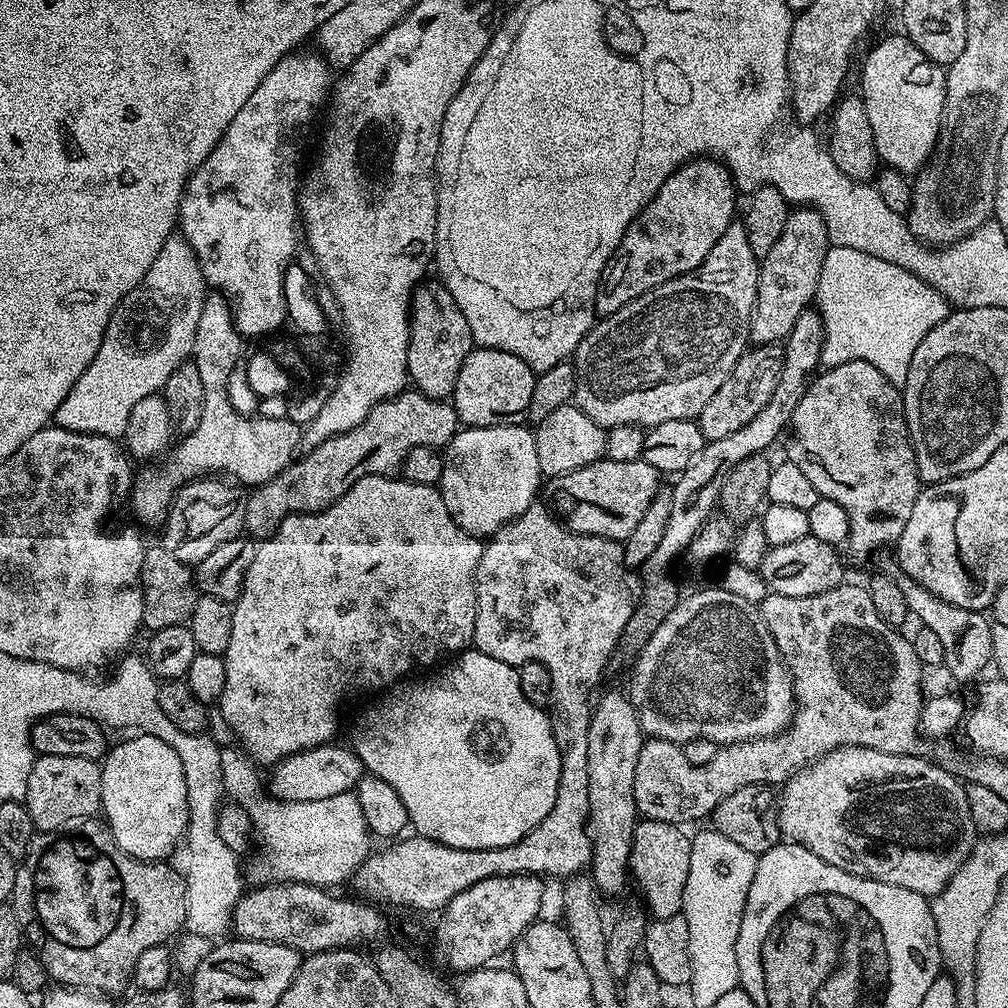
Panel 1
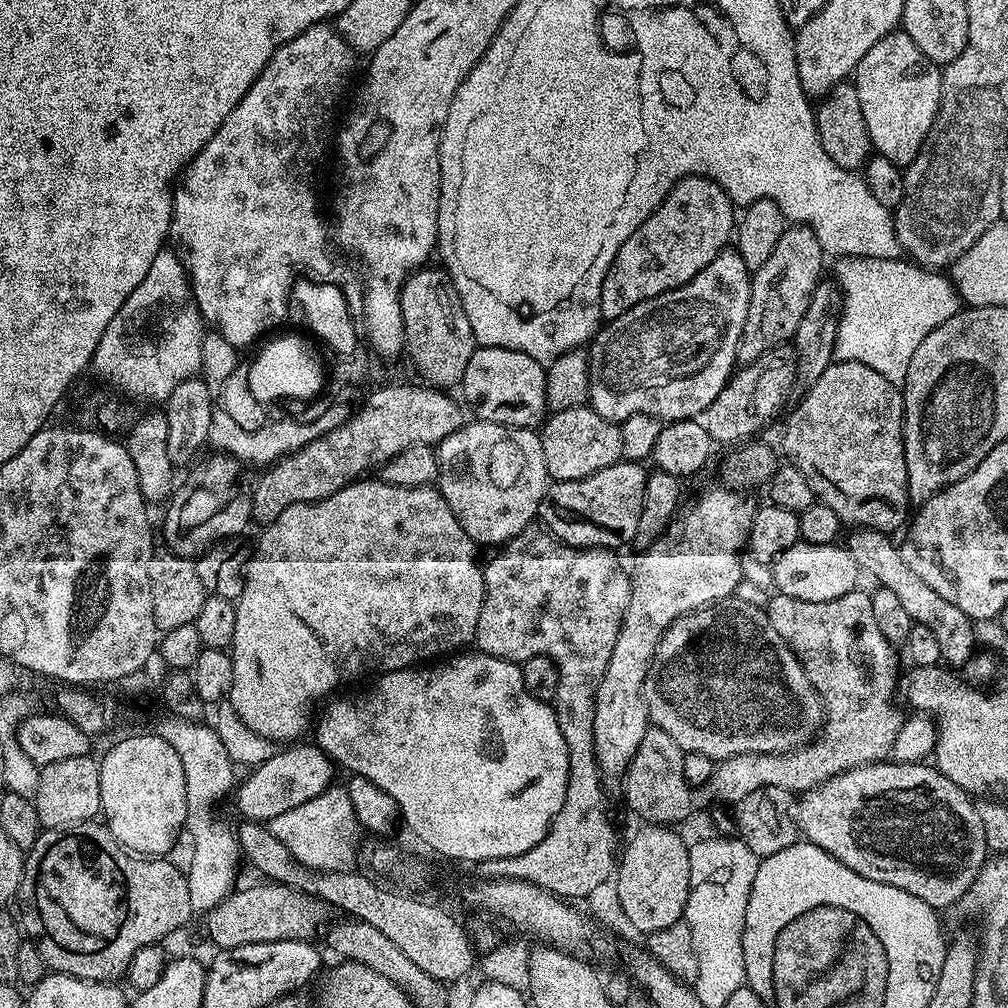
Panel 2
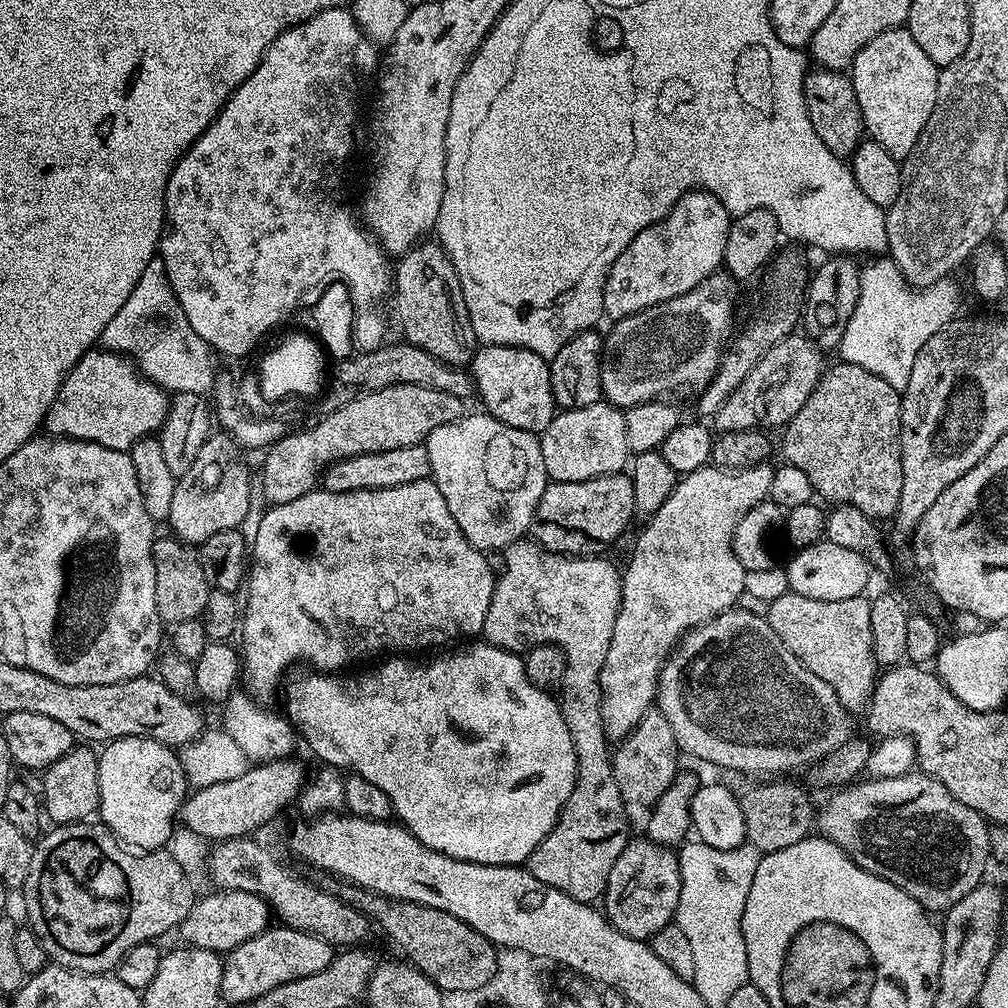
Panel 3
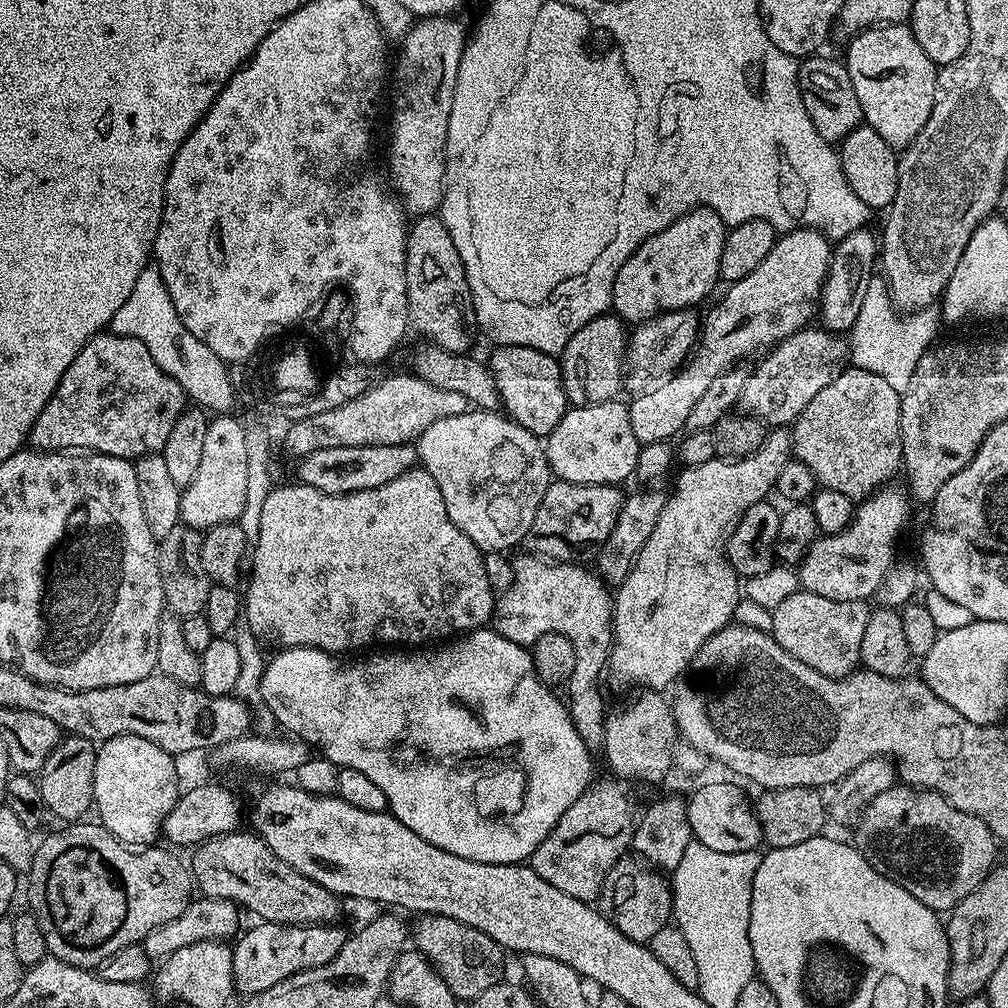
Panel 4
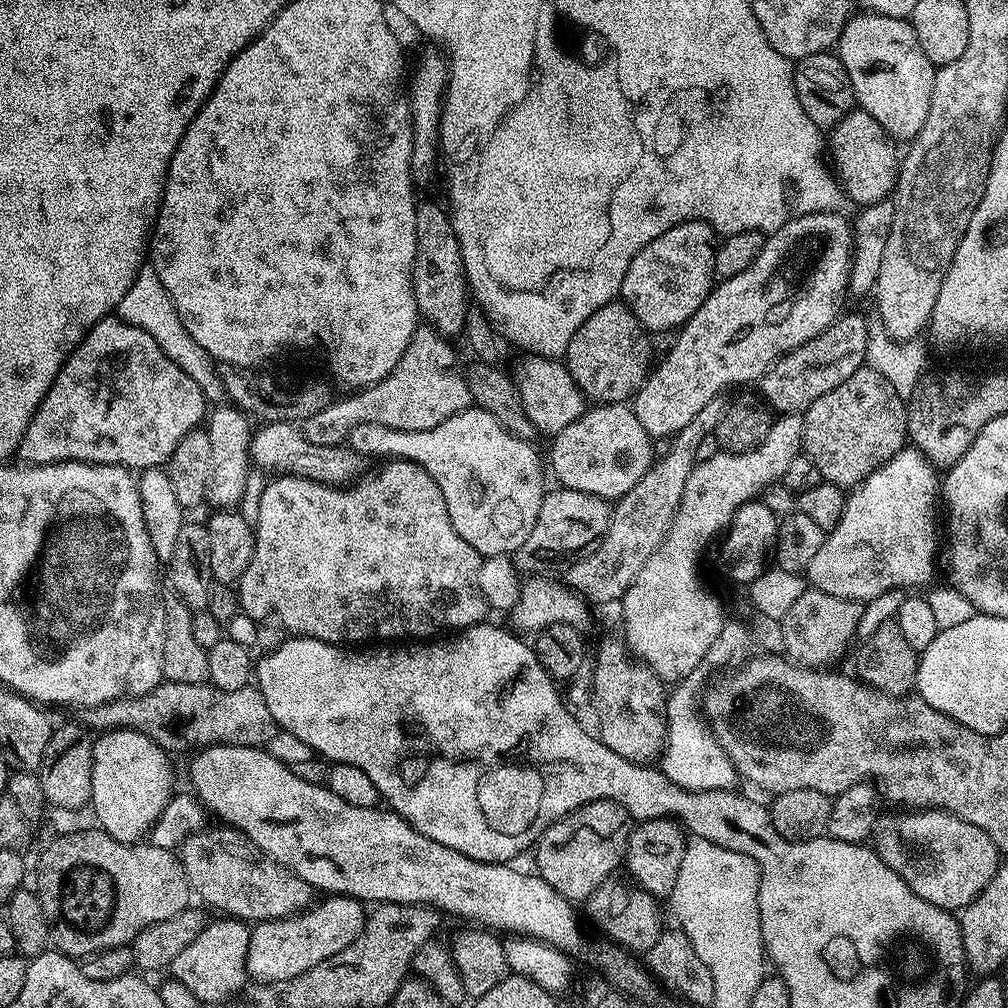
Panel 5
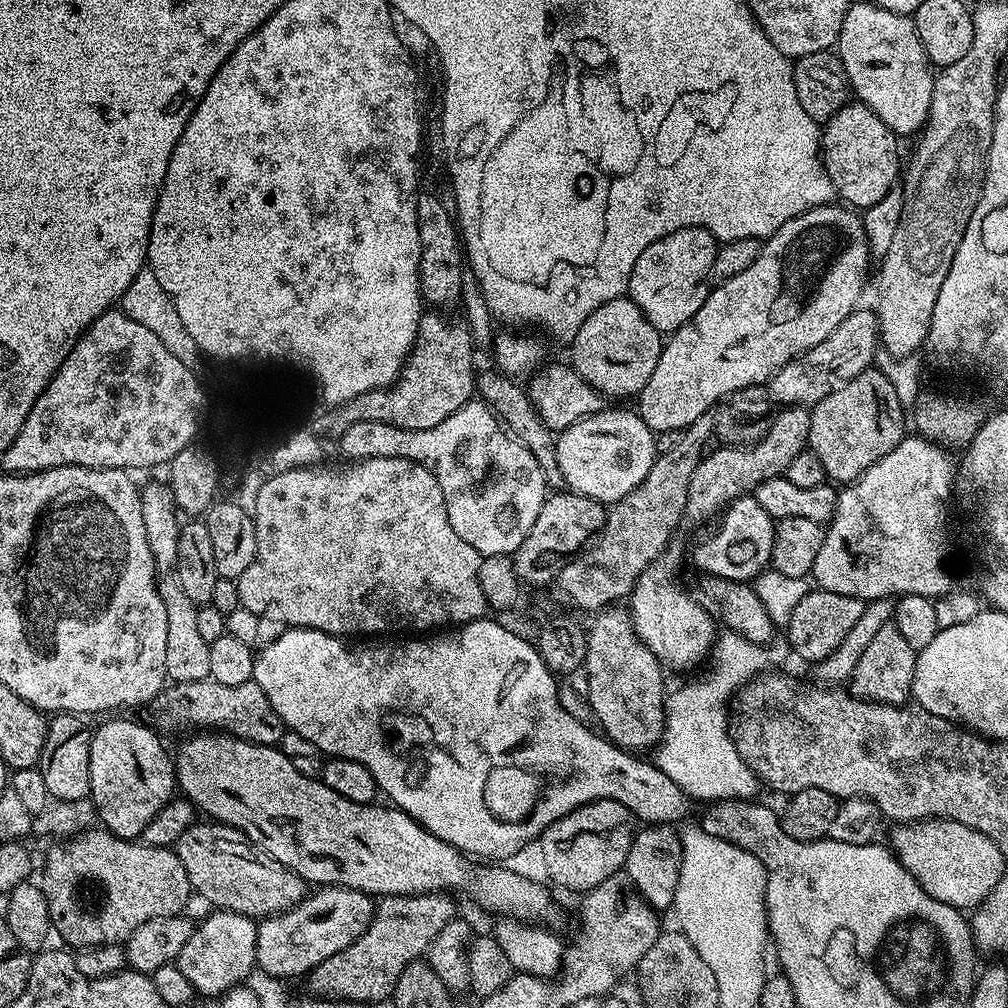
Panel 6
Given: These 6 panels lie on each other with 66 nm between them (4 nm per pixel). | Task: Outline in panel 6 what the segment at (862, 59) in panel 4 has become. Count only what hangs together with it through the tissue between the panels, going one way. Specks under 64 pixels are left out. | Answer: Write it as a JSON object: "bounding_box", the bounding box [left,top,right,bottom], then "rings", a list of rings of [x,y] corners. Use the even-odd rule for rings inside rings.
{"bounding_box":[838,2,936,138],"rings":[[[854,2],[848,7],[848,13],[844,15],[842,30],[838,41],[838,55],[844,73],[848,75],[848,82],[855,99],[865,104],[897,137],[904,138],[913,132],[919,133],[928,123],[928,111],[932,105],[932,91],[936,85],[933,65],[928,62],[928,55],[918,38],[916,21],[912,16],[894,14],[886,10],[879,2],[872,4],[860,4]]]}

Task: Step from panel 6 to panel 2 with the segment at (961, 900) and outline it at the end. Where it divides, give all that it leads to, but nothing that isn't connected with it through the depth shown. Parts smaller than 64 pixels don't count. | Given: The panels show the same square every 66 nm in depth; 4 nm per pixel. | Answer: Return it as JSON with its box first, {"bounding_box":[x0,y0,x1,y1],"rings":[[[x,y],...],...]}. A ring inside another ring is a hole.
{"bounding_box":[795,762,990,910],"rings":[[[877,762],[864,764],[860,768],[852,768],[848,772],[840,772],[837,776],[831,776],[830,779],[822,781],[818,787],[809,789],[799,797],[798,803],[795,805],[795,818],[799,831],[807,843],[826,850],[826,854],[838,858],[838,862],[842,862],[842,866],[854,870],[854,874],[858,874],[862,878],[870,878],[874,882],[898,886],[898,890],[906,890],[906,894],[914,894],[918,898],[922,898],[922,902],[926,902],[937,910],[948,908],[967,895],[970,886],[976,880],[976,875],[980,873],[980,867],[990,856],[986,846],[986,834],[982,834],[982,822],[978,818],[978,810],[973,797],[962,791],[954,782],[950,782],[950,778],[946,778],[939,768],[928,762]]]}

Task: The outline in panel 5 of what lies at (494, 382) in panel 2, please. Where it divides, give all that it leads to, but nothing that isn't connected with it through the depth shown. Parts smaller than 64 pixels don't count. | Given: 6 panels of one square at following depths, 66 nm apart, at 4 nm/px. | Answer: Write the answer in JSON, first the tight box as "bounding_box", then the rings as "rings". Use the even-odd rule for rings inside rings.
{"bounding_box":[514,354,586,438],"rings":[[[531,354],[525,355],[523,359],[514,371],[514,381],[525,417],[537,433],[545,432],[548,438],[554,438],[586,411],[586,397],[575,384],[563,359]]]}

